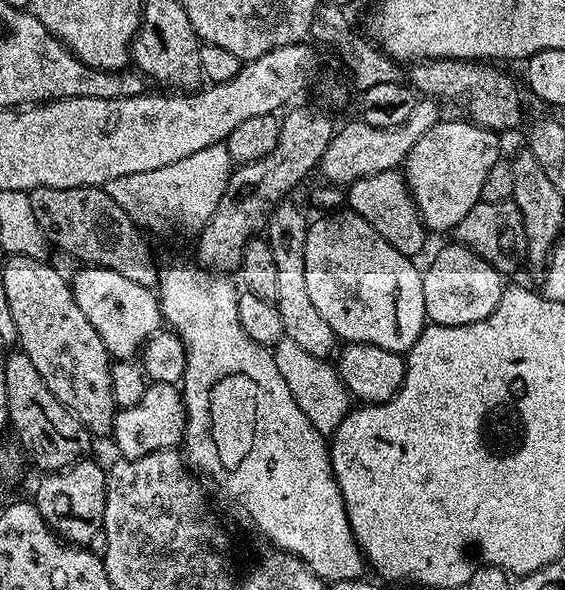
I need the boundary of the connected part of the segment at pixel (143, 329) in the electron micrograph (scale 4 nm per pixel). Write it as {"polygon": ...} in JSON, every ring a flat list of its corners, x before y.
{"polygon":[[84,266,70,282,74,292,74,300,78,300,78,308,82,308,86,320,94,327,94,332,102,336,102,344,106,344,108,353,116,360,132,360,143,351,144,343,156,331,161,329,162,315,160,312,159,297,149,287,142,284,134,284,134,280,126,280,119,272,110,272,110,268,101,266]]}

